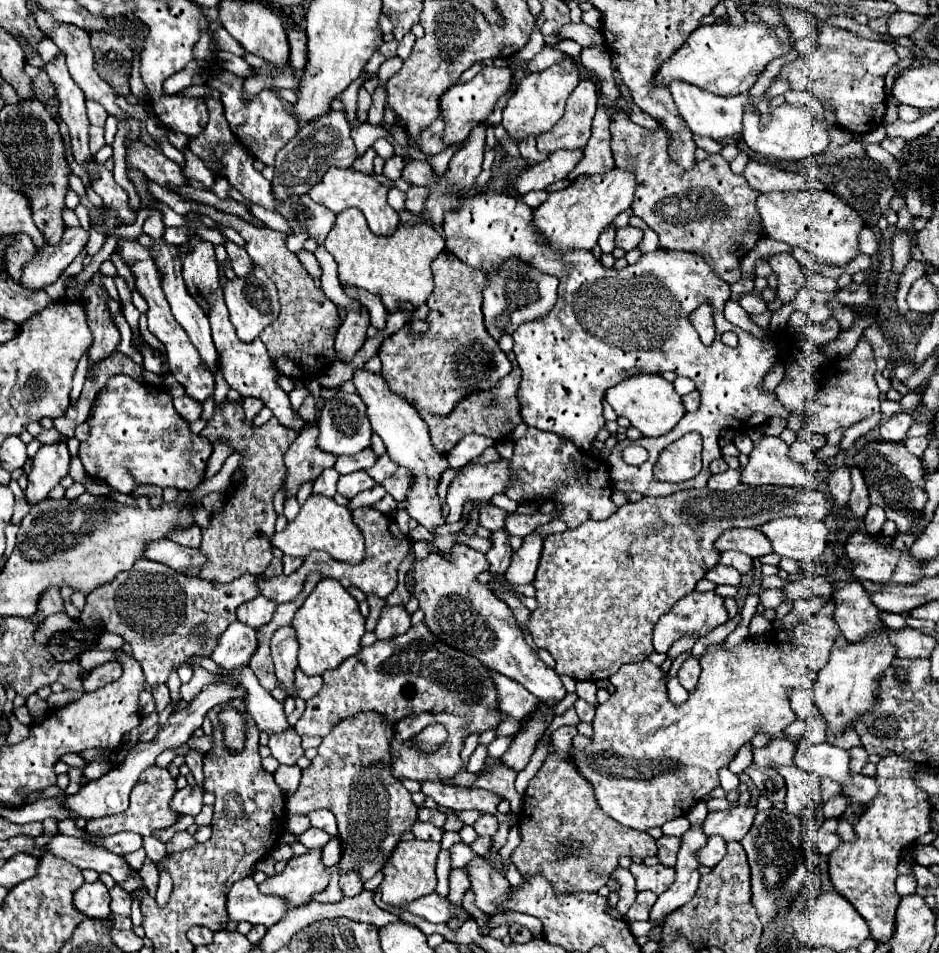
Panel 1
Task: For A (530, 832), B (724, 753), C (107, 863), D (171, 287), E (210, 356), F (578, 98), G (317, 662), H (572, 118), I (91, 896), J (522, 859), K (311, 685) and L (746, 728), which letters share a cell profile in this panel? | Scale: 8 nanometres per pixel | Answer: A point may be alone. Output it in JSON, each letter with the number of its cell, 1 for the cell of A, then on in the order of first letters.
{"A":1,"B":2,"C":3,"D":4,"E":4,"F":5,"G":6,"H":5,"I":7,"J":1,"K":8,"L":2}

